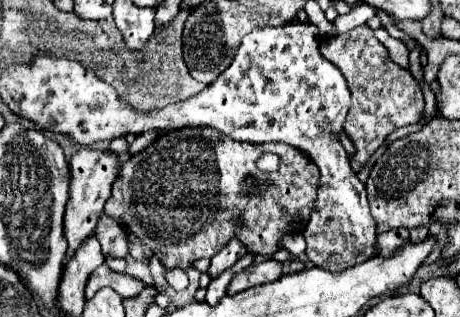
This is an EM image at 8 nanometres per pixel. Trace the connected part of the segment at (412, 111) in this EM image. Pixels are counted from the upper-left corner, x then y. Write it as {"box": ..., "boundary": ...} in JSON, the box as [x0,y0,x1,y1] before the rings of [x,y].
{"box":[320,26,424,172],"boundary":[[[359,26],[336,38],[326,38],[320,44],[320,52],[326,60],[330,60],[336,68],[340,68],[342,76],[352,94],[350,112],[346,116],[344,132],[352,138],[356,146],[356,154],[352,160],[352,170],[358,172],[368,158],[378,150],[378,146],[392,134],[396,128],[416,124],[424,112],[424,98],[418,82],[412,78],[410,70],[400,68],[390,60],[386,46],[382,46],[367,26]]]}

